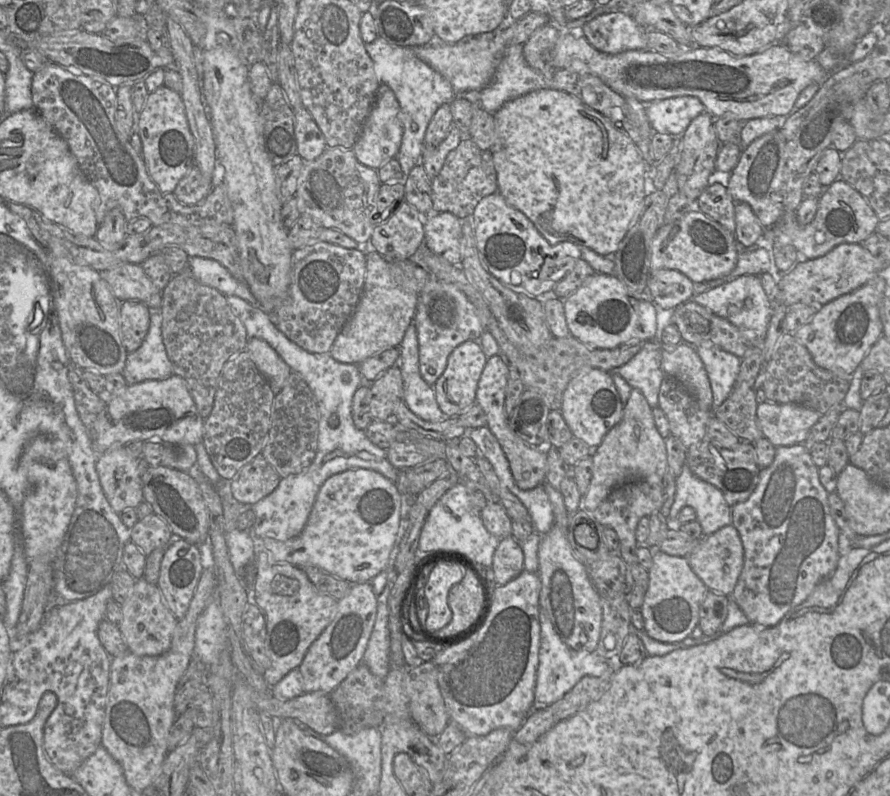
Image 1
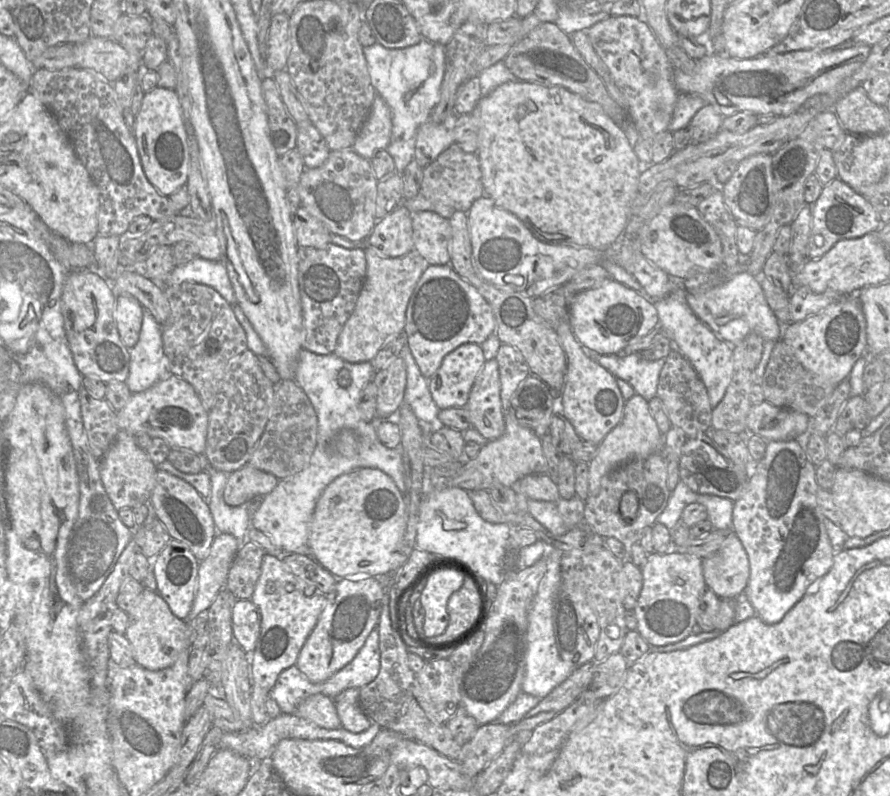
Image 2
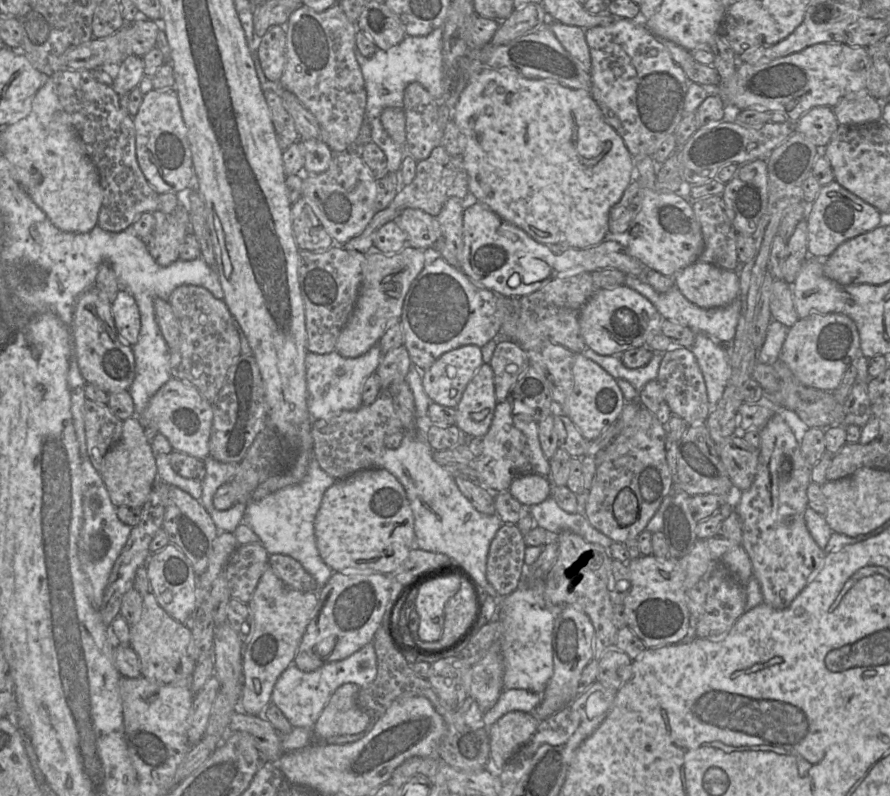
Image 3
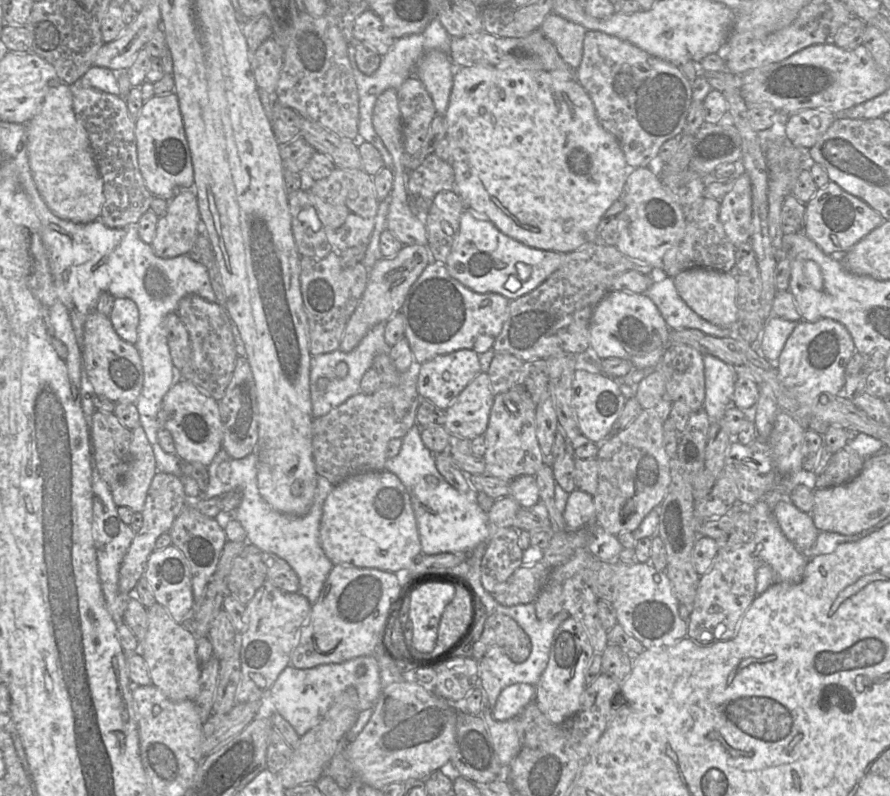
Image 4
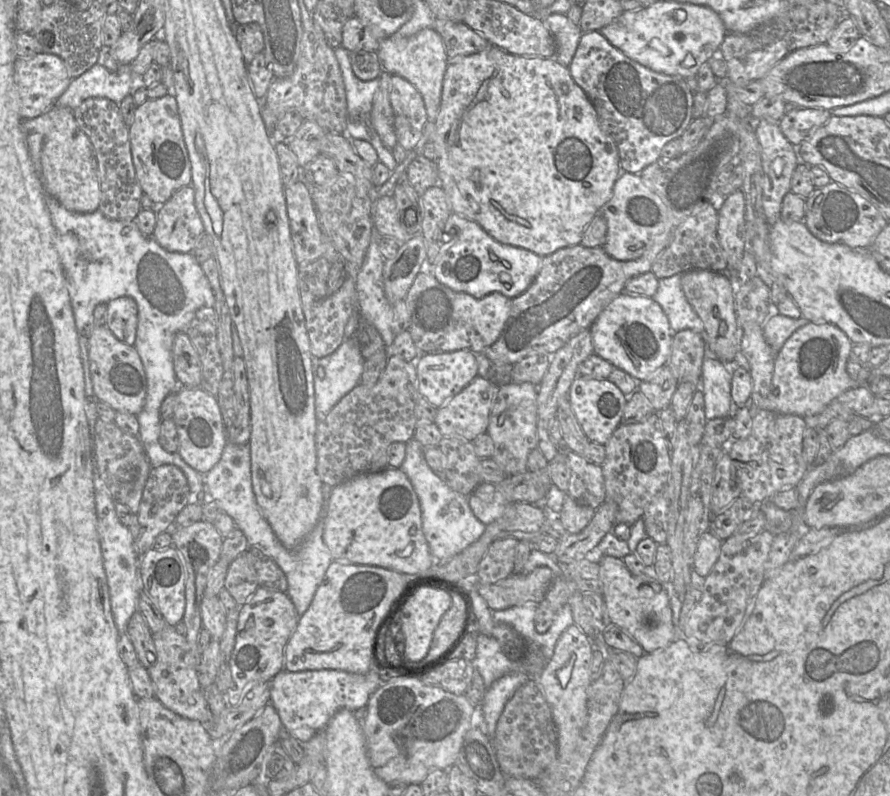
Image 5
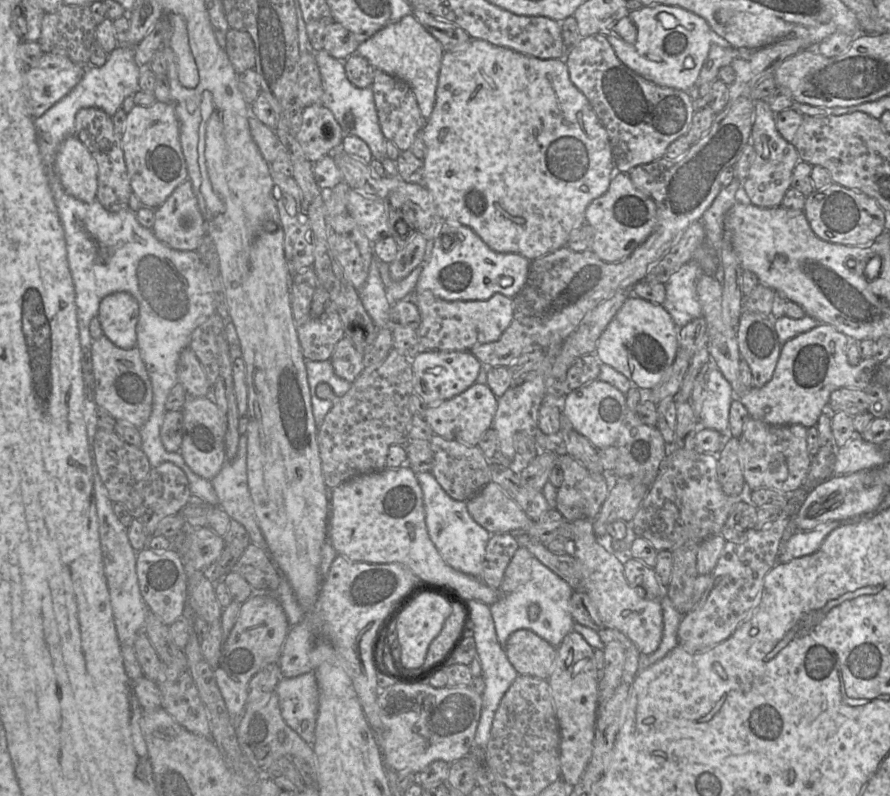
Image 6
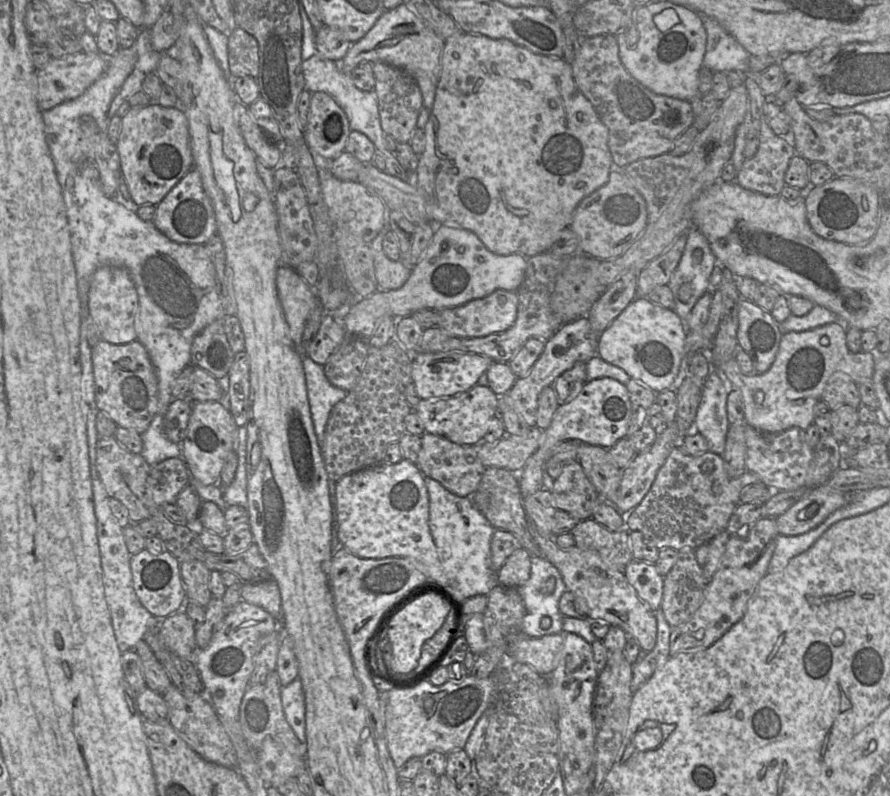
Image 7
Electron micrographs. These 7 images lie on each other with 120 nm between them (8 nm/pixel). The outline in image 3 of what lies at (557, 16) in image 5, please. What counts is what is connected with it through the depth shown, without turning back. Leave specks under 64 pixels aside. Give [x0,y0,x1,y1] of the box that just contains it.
[548,20,591,72]

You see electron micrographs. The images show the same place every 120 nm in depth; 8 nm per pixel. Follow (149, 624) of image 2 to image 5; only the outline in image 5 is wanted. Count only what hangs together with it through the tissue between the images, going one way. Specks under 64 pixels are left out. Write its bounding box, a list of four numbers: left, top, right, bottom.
[148,625,211,724]

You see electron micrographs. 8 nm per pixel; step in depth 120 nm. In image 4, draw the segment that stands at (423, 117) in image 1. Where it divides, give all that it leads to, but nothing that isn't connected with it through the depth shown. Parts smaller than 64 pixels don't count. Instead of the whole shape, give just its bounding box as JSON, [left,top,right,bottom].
[347,18,452,169]

